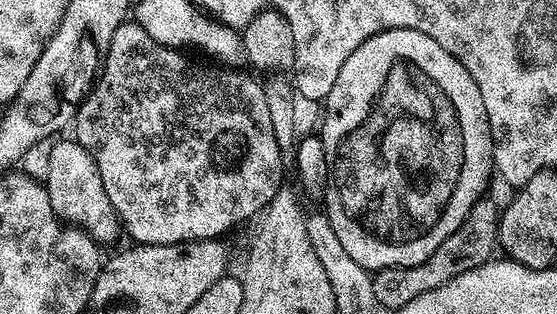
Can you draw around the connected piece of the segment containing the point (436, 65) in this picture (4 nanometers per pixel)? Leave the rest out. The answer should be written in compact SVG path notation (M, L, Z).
M387 30L370 40L366 40L342 64L342 72L338 72L338 80L334 80L334 88L330 88L327 98L322 103L324 123L318 127L322 144L326 148L326 164L328 165L328 189L322 195L330 224L334 224L334 233L342 248L350 252L350 257L358 260L362 268L369 272L386 270L395 266L413 266L422 264L466 220L466 216L474 208L479 198L485 197L488 177L493 177L492 133L486 120L486 104L482 104L482 92L478 92L478 84L474 84L474 76L442 48L442 44L434 44L430 36L422 36L422 32L413 30Z

